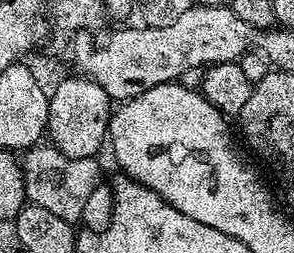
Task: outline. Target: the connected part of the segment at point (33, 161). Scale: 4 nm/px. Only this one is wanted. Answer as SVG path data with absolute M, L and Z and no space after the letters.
M34 146L22 153L21 163L24 178L24 194L30 203L65 218L72 226L83 219L82 227L88 232L100 232L109 226L113 188L103 184L103 172L95 158L69 158L53 146Z

